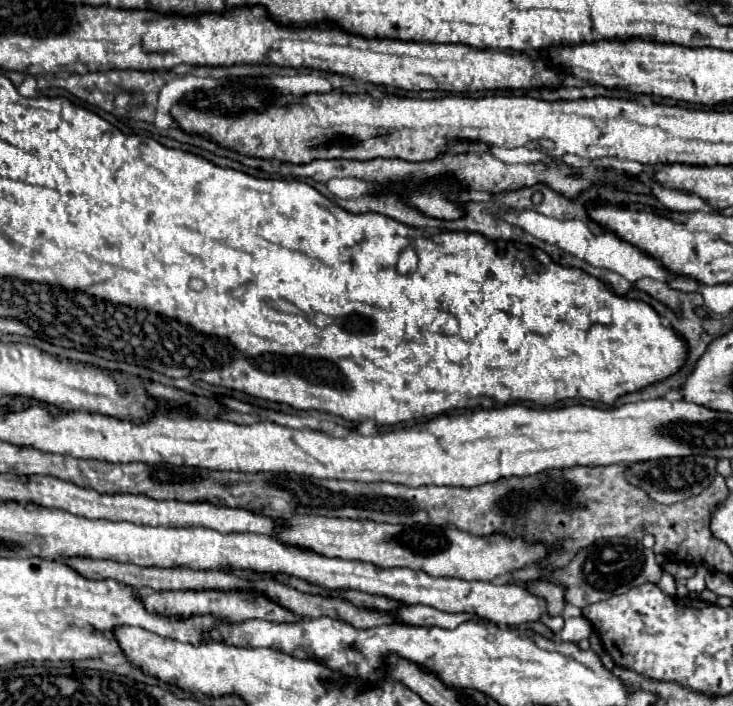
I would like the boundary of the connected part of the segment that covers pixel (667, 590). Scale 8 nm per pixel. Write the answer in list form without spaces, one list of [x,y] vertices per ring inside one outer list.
[[[663,572],[663,575],[658,583],[659,588],[663,593],[669,596],[676,595],[676,582],[675,578],[668,572]]]

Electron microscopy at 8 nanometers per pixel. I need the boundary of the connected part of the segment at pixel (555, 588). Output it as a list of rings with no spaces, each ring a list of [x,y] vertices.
[[[536,580],[536,582],[524,582],[524,588],[546,600],[548,616],[560,616],[562,614],[564,606],[566,606],[566,600],[564,600],[566,588],[562,584],[554,584],[550,580]]]

